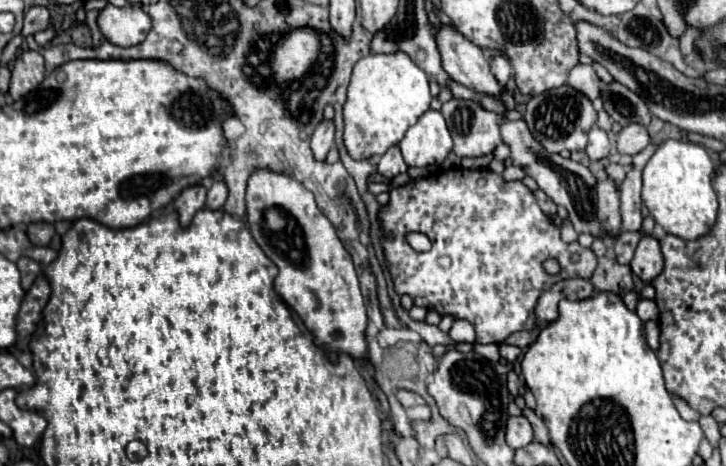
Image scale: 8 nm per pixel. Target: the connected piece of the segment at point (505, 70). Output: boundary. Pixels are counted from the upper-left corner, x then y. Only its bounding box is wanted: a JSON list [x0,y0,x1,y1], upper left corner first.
[490,57,510,87]

